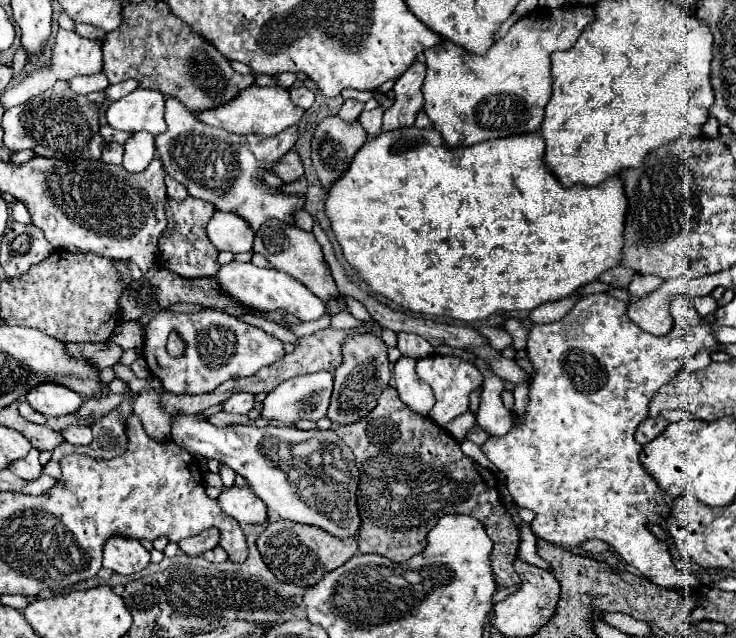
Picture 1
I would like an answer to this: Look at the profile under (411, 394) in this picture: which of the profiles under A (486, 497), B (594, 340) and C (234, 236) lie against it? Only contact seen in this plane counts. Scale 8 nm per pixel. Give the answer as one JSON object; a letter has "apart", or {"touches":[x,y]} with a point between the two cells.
{"A":{"touches":[407,405]},"B":"apart","C":"apart"}

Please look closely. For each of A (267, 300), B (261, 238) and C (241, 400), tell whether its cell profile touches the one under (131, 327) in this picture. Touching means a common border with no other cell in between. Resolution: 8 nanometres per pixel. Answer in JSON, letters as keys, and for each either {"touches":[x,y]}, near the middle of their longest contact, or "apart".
{"A":"apart","B":"apart","C":"apart"}

